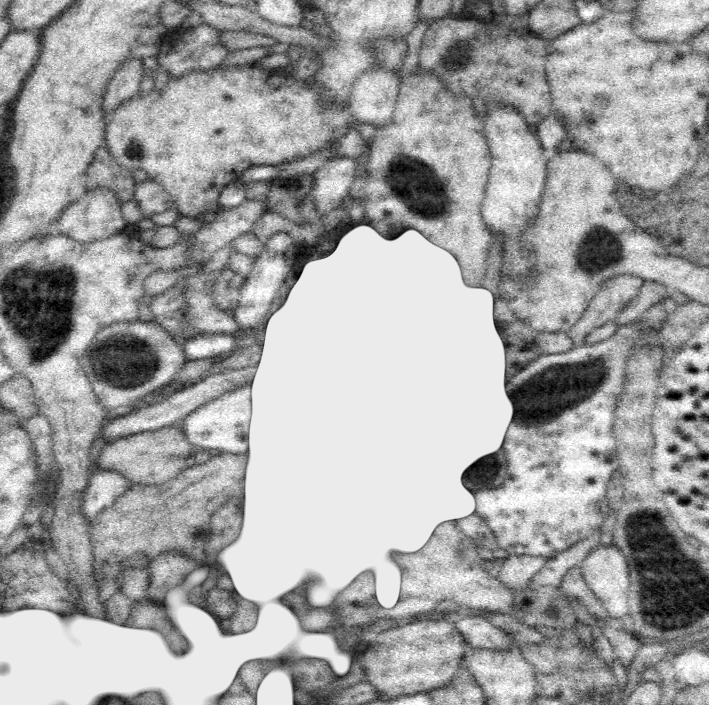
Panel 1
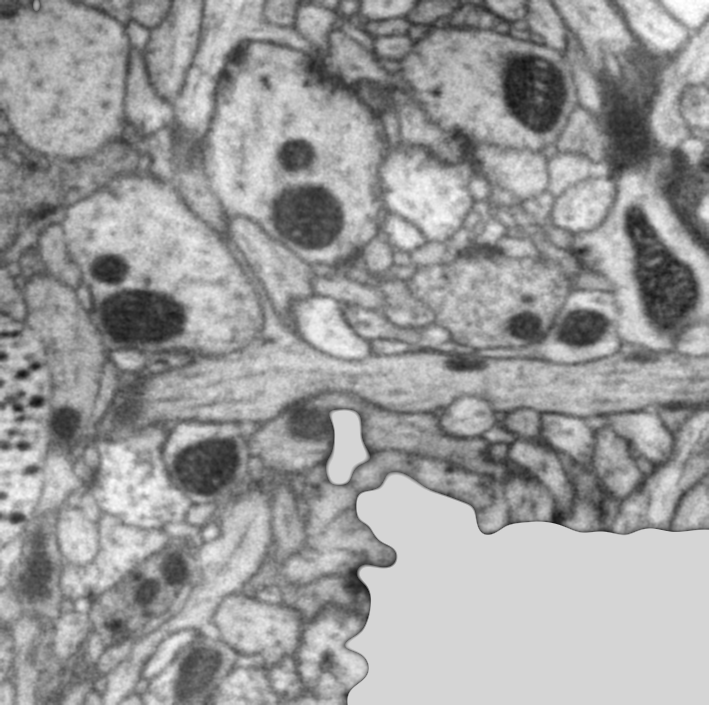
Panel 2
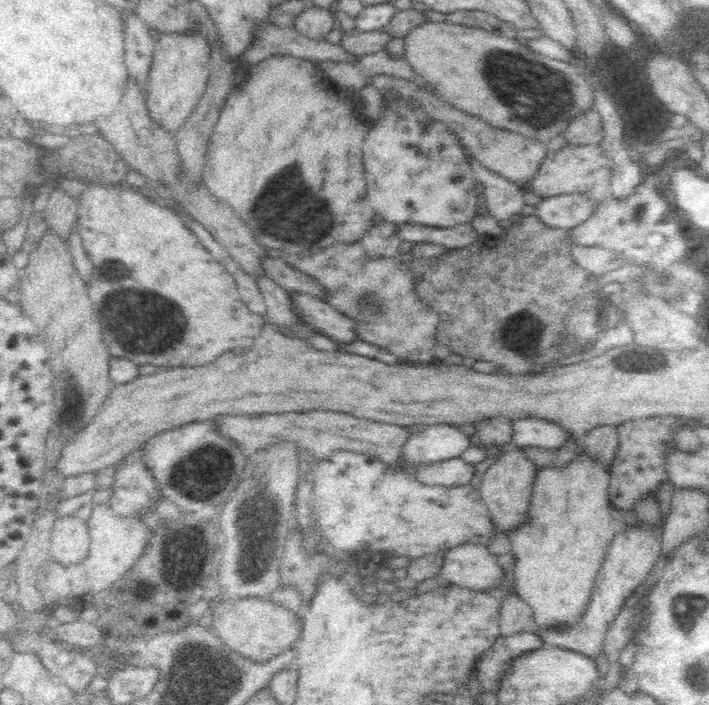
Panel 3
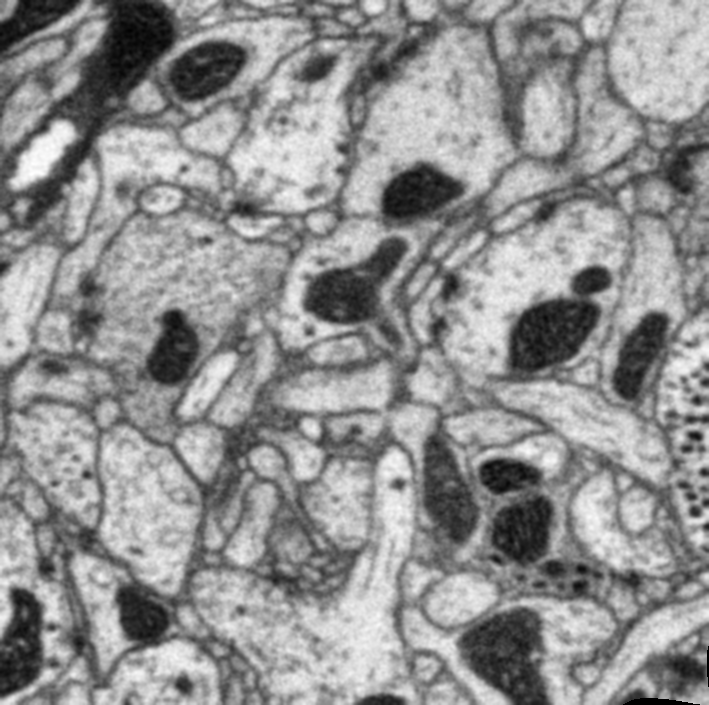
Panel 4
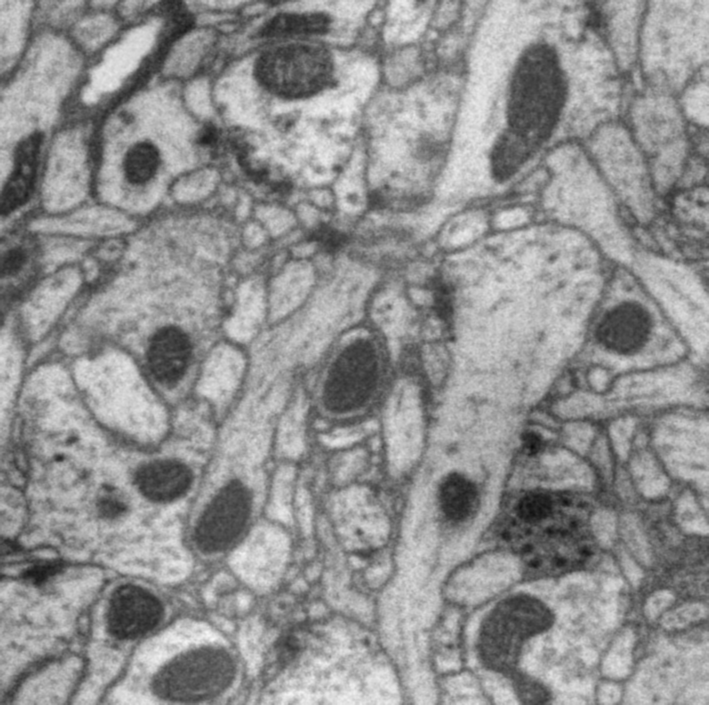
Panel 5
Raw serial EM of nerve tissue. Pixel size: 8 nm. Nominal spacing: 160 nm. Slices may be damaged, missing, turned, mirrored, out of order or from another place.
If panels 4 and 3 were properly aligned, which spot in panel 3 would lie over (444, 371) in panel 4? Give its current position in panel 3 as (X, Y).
(255, 368)

